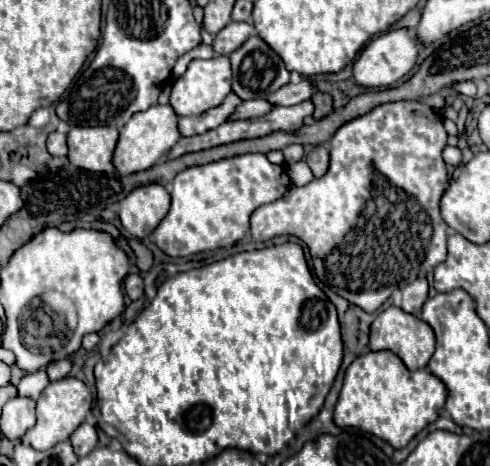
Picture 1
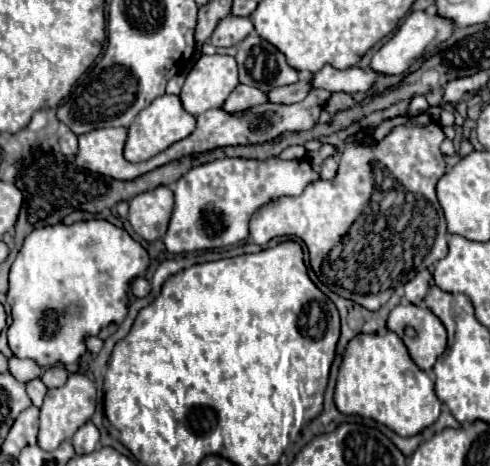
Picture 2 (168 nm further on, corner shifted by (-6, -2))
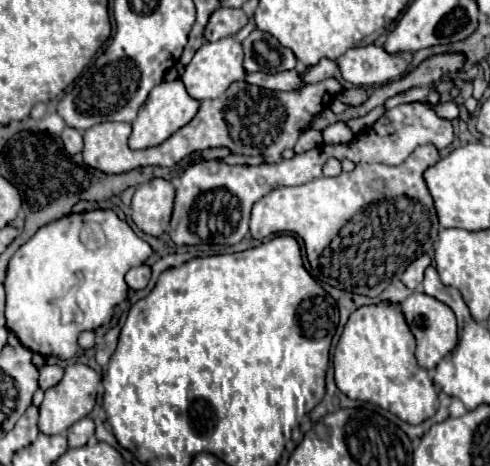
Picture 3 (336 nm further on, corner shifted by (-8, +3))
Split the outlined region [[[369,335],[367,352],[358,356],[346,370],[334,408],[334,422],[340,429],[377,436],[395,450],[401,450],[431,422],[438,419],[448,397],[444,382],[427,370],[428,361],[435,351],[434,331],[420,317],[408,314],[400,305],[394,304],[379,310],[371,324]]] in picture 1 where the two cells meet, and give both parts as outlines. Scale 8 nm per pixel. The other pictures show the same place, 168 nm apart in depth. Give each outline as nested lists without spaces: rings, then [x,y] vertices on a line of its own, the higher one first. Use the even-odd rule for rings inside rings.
[[[398,304],[382,308],[371,324],[369,331],[368,350],[381,352],[388,350],[396,354],[409,370],[427,369],[428,361],[435,351],[435,335],[432,327],[420,317],[404,312]]]
[[[367,350],[346,370],[333,418],[340,429],[377,436],[395,450],[401,450],[438,419],[447,397],[444,382],[427,369],[409,370],[388,350]]]

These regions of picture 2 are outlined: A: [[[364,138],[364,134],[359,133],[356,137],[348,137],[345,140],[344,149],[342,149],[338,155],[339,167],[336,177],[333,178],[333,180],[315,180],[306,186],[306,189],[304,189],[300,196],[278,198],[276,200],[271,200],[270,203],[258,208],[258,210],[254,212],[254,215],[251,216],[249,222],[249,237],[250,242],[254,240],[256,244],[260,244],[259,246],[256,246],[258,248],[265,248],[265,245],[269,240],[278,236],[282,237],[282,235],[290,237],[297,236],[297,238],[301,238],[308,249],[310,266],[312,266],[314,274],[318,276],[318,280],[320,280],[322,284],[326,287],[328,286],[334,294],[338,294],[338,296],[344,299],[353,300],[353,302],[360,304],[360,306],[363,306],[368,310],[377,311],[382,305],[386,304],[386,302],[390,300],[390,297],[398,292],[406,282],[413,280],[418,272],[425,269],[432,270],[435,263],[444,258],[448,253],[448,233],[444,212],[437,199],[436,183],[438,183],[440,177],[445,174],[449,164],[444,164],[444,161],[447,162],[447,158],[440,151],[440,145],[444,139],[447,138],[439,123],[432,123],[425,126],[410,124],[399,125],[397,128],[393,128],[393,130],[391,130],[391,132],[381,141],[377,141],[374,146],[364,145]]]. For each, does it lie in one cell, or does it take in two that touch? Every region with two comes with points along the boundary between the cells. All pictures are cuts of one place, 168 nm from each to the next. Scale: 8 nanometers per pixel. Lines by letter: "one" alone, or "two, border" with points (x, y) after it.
A: one

